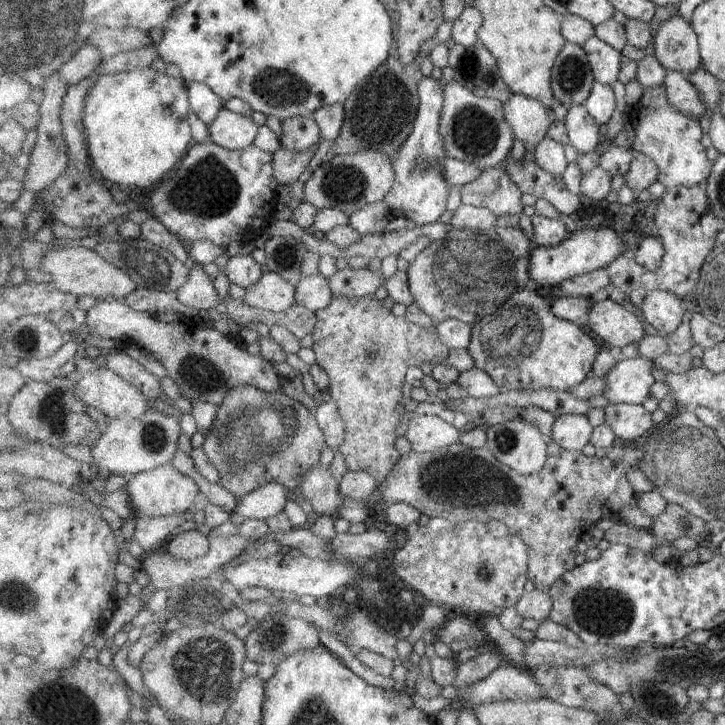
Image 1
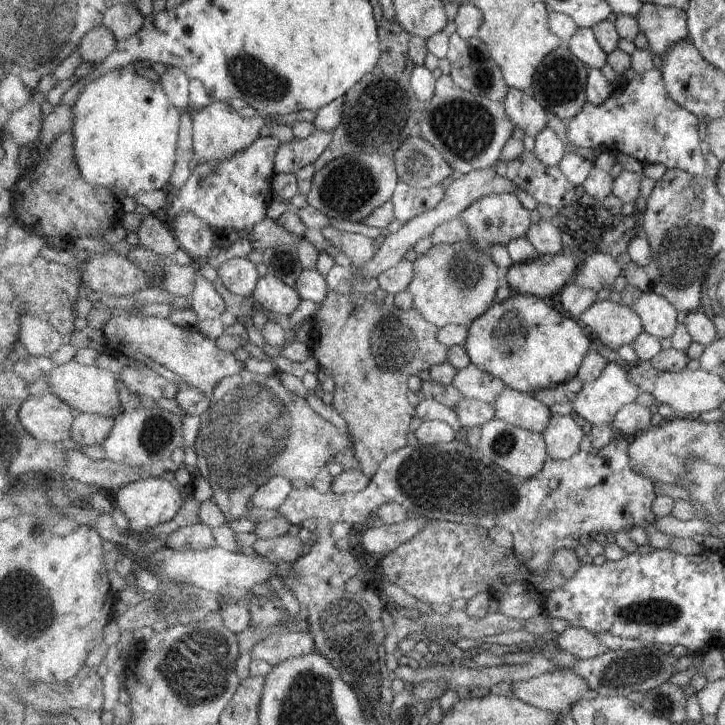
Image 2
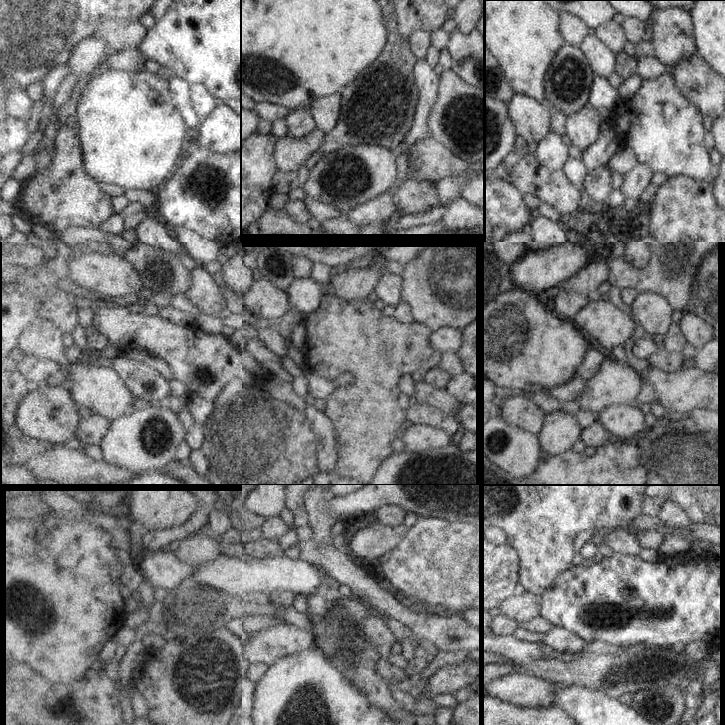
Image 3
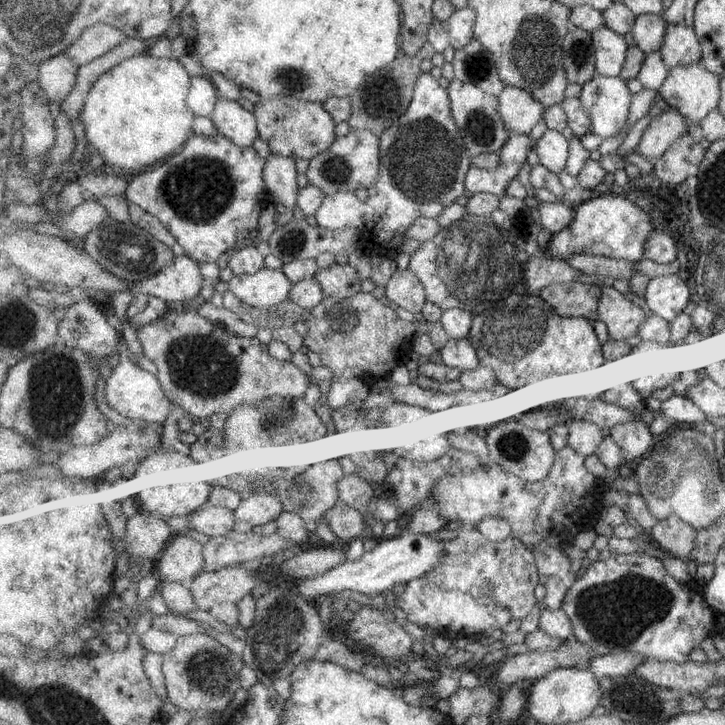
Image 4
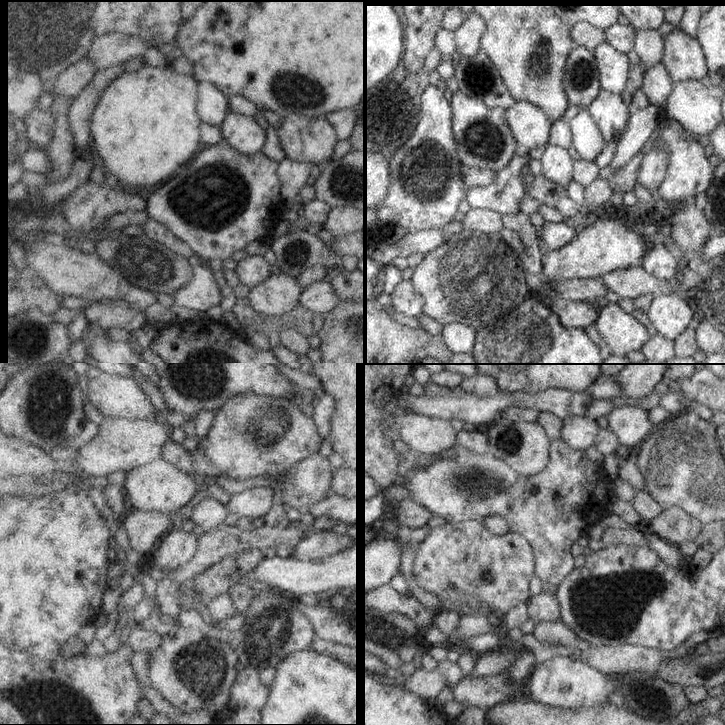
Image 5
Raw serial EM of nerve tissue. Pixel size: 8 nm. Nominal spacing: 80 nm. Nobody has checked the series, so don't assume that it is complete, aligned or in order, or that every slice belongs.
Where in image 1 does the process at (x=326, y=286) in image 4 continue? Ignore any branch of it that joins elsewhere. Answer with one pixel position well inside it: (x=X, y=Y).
(x=350, y=283)

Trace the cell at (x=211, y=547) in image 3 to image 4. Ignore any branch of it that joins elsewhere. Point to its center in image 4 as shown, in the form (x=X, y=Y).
(x=185, y=559)

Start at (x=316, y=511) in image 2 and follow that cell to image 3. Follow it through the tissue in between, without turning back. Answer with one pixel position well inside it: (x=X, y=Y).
(x=543, y=515)

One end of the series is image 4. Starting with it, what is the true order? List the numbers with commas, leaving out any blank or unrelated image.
4, 5, 1, 3, 2

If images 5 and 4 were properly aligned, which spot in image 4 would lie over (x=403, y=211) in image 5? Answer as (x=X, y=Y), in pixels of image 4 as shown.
(x=397, y=197)

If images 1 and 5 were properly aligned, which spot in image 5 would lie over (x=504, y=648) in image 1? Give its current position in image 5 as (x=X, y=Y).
(x=506, y=650)

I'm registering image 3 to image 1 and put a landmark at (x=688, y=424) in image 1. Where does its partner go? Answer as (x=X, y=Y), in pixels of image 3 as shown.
(x=681, y=424)

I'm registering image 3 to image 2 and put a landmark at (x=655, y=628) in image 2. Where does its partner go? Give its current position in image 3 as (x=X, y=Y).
(x=650, y=630)

